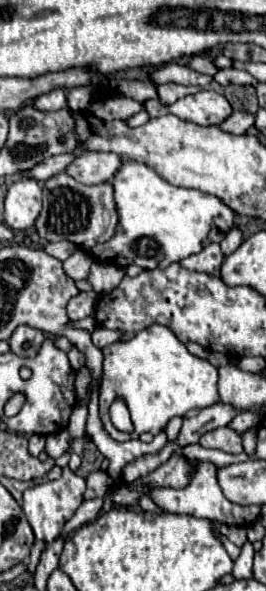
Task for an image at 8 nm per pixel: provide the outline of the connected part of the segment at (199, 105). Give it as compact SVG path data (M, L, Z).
M199 91L177 99L173 105L161 105L157 99L149 99L143 105L151 117L173 113L179 119L197 125L221 125L233 111L229 101L215 91Z

